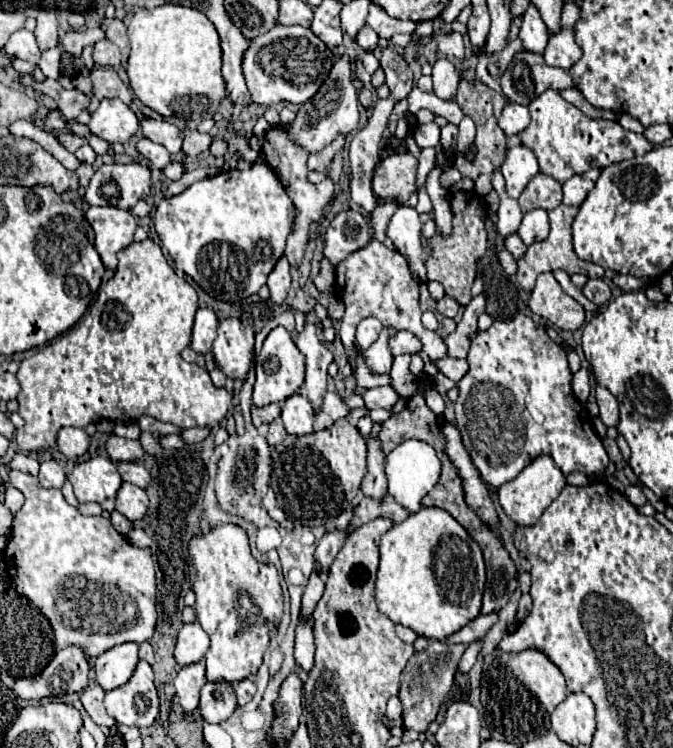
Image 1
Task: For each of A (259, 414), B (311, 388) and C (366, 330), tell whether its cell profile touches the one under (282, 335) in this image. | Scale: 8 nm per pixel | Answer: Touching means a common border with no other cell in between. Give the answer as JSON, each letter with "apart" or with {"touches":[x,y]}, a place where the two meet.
{"A":{"touches":[267,404]},"B":{"touches":[304,363]},"C":"apart"}

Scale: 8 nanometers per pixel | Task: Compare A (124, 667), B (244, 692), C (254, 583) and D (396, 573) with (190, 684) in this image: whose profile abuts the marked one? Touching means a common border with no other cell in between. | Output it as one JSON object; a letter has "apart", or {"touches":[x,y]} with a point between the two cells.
{"A":"apart","B":"apart","C":{"touches":[204,670]},"D":"apart"}

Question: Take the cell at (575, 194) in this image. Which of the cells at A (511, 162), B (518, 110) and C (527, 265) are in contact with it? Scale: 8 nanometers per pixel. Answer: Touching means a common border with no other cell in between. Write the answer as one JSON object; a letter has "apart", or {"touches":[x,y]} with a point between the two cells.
{"A":"apart","B":"apart","C":{"touches":[570,205]}}

